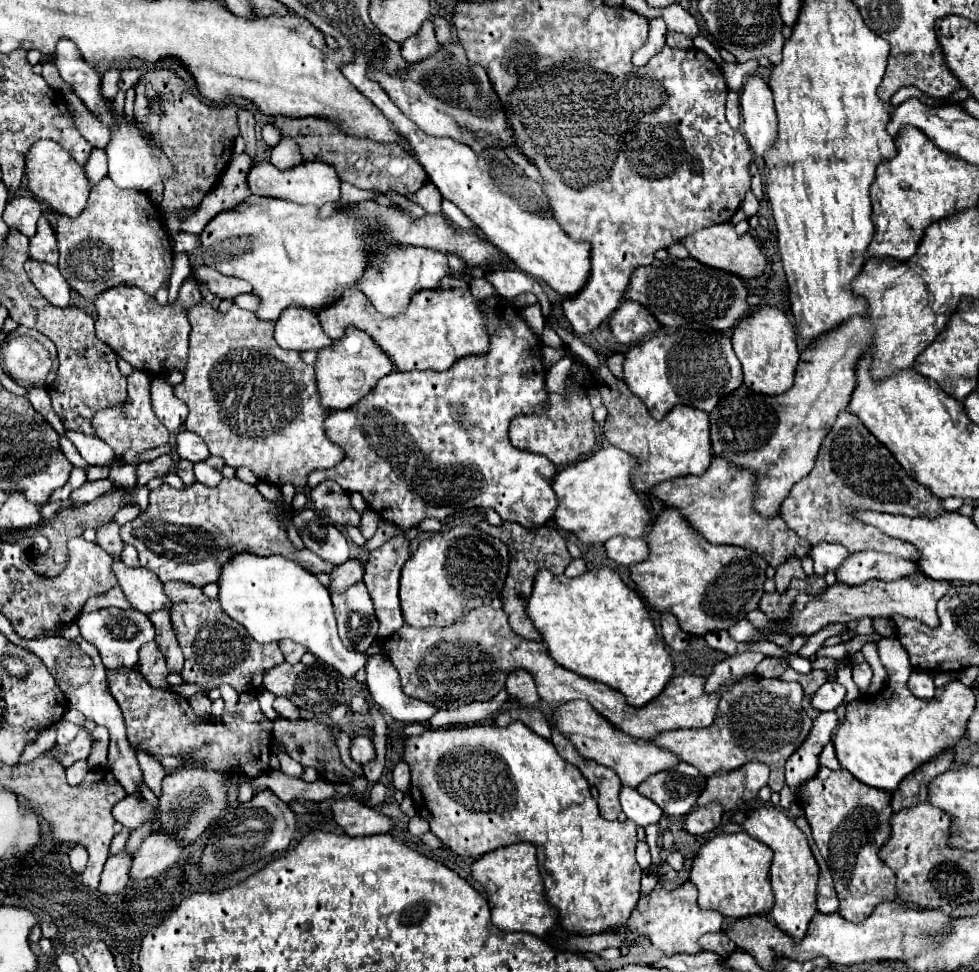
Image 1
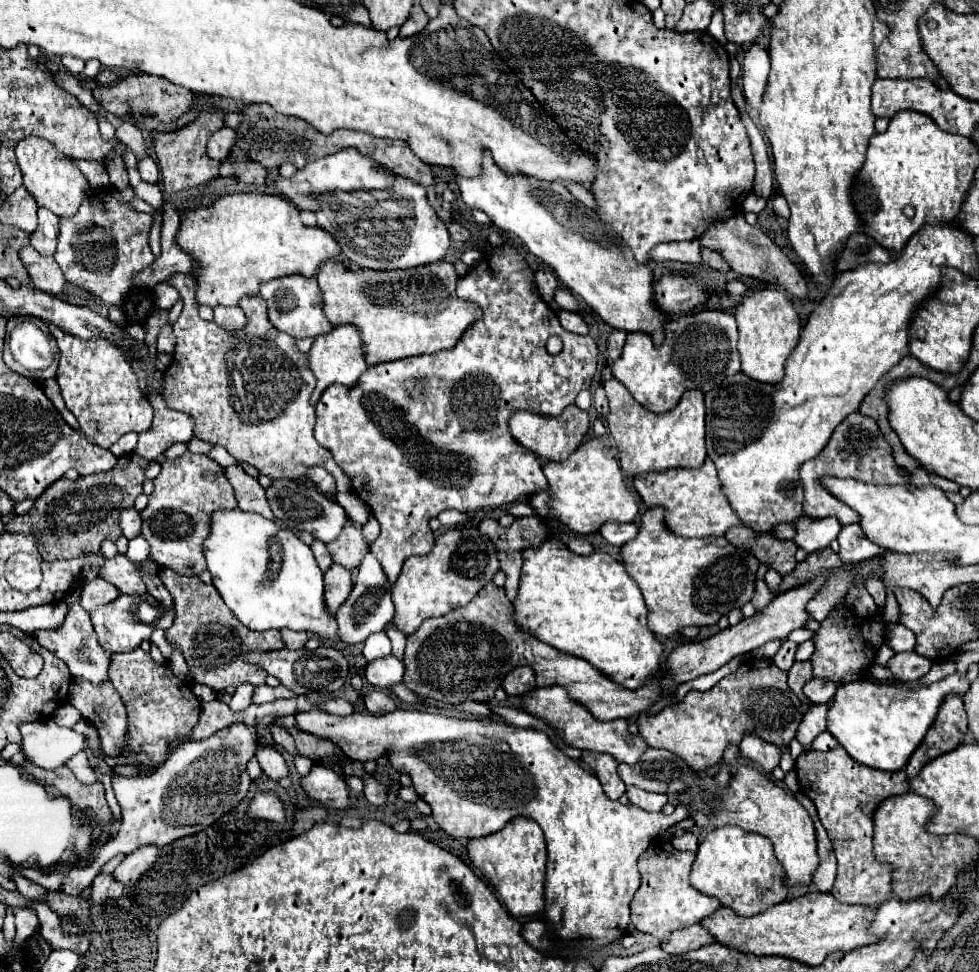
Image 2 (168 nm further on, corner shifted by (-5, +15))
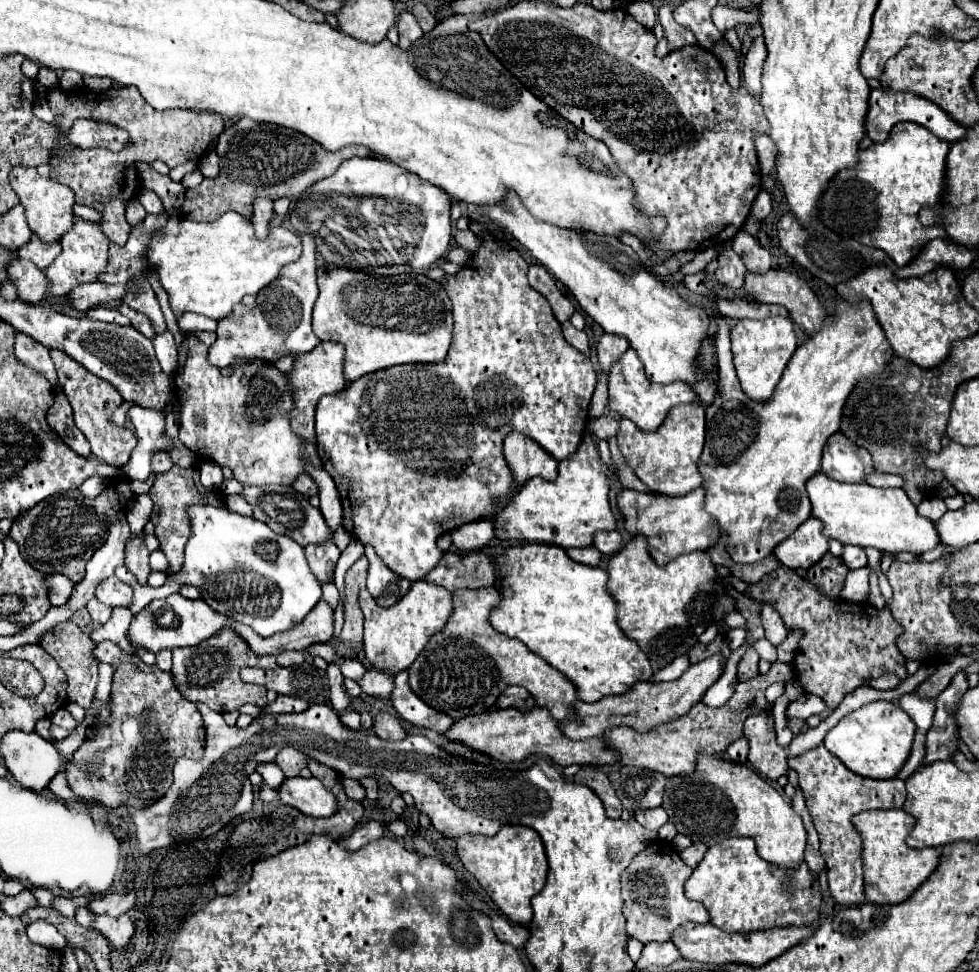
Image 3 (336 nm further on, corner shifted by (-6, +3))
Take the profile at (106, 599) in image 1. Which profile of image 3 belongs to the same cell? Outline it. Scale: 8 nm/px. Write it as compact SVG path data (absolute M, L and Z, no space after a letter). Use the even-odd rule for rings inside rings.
M96 597L88 601L86 609L88 609L88 613L90 613L92 621L94 621L94 623L100 623L100 625L104 625L104 623L110 619L110 615L112 615L112 607L108 607L108 605L100 603Z

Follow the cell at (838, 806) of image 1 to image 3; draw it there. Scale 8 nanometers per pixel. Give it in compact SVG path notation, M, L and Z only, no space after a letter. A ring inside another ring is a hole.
M824 745L800 757L790 759L790 767L798 773L798 783L806 799L806 807L814 819L820 835L820 851L828 867L830 895L844 907L866 903L864 895L864 869L862 869L862 837L852 823L852 817L870 809L896 809L906 801L906 787L902 779L868 779L852 773L836 755Z

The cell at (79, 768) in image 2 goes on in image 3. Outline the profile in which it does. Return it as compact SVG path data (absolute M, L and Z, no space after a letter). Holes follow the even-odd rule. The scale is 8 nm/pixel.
M58 773L58 775L50 781L48 789L50 789L56 797L60 797L60 799L64 799L64 801L78 801L78 797L76 797L74 791L70 789L70 785L68 785L64 773Z

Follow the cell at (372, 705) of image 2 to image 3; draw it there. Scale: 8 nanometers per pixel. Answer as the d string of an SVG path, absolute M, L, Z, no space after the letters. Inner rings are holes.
M380 711L376 717L374 717L374 725L372 725L372 731L378 735L378 737L386 737L386 739L402 739L406 737L406 731L402 729L400 721L386 713L386 711Z

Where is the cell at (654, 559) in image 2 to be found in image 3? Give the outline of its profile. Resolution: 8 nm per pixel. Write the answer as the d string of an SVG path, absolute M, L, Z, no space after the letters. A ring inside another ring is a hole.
M636 535L628 545L622 547L622 551L610 557L608 573L610 573L608 589L620 607L618 623L622 625L624 633L630 639L634 639L642 651L650 655L650 661L656 667L668 665L672 659L686 653L692 647L692 641L696 641L710 627L710 623L724 621L728 613L736 611L736 599L728 593L730 585L722 575L718 575L716 565L708 551L694 551L688 555L678 555L668 565L658 565L648 553L648 539L644 535Z

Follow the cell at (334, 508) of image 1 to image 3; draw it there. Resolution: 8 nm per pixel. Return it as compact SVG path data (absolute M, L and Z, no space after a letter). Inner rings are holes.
M306 473L298 475L298 481L294 481L292 487L294 487L298 493L306 495L306 497L318 495L318 485L316 485L316 481L314 481L310 475L306 475Z

